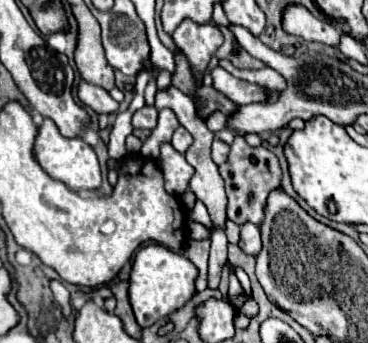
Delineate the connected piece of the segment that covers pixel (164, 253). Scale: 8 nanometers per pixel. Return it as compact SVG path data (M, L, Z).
M146 245L136 253L136 259L132 263L130 271L130 285L128 285L128 299L134 311L134 317L140 327L150 327L168 313L180 309L190 301L190 297L196 293L194 281L198 277L198 269L194 263L180 255L170 251L164 245Z

